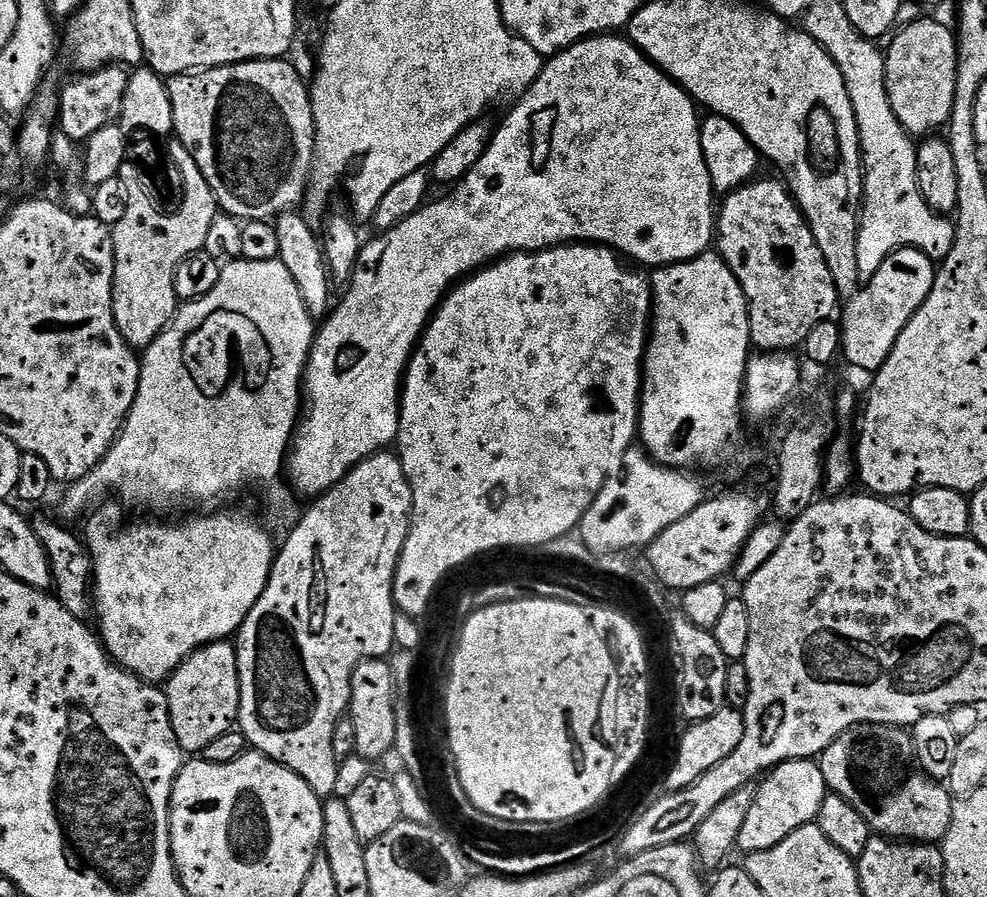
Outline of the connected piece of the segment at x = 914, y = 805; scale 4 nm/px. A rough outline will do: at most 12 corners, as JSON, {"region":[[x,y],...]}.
{"region":[[847,728],[818,760],[833,793],[872,792],[873,833],[940,842],[954,797],[912,733]]}

